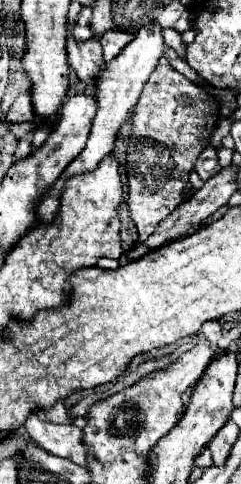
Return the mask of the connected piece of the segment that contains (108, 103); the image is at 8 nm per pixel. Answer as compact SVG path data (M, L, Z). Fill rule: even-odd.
M150 23L150 25L144 25L144 29L138 29L134 39L120 51L120 55L116 55L110 63L104 63L98 77L94 79L94 99L96 99L96 117L94 117L94 123L92 123L92 131L88 135L88 143L86 147L82 149L82 153L66 167L64 175L60 175L60 179L56 181L56 185L46 193L46 197L42 197L40 201L40 207L38 207L38 215L36 215L36 221L44 221L44 223L50 223L56 215L56 209L60 205L58 197L60 197L60 189L64 187L64 179L68 175L78 175L78 173L86 173L90 169L96 169L96 165L112 151L114 147L114 141L116 141L116 135L118 135L118 129L122 127L122 123L126 121L128 113L132 111L132 107L136 105L140 93L142 93L142 87L146 83L146 79L150 77L150 73L154 71L158 59L164 55L164 37L162 37L162 27L158 23Z

